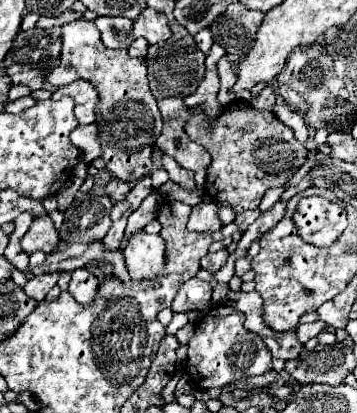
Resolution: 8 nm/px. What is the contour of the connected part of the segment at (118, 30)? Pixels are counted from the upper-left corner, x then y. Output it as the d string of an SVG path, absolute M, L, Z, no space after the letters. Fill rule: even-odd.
M97 17L93 21L101 31L101 41L111 49L127 49L133 43L131 19L127 17Z

